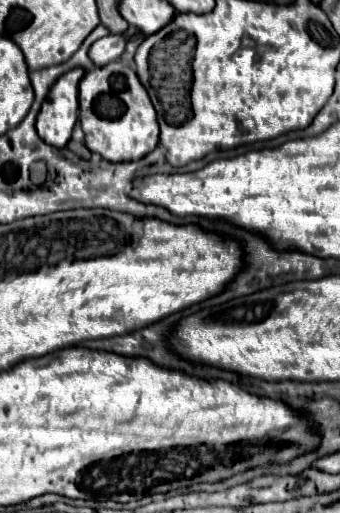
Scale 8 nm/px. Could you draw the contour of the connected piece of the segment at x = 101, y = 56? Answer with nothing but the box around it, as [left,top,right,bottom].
[90,35,126,65]

